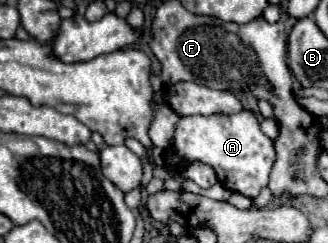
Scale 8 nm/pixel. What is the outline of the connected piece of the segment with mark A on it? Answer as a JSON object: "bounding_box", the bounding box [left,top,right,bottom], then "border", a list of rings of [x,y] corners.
{"bounding_box":[166,110,274,198],"border":[[[250,110],[238,114],[212,114],[212,116],[184,116],[180,118],[174,134],[172,150],[166,152],[166,166],[172,172],[182,172],[188,162],[204,162],[214,168],[220,184],[232,192],[256,198],[268,184],[268,174],[274,164],[274,142],[262,134],[256,116]]]}

